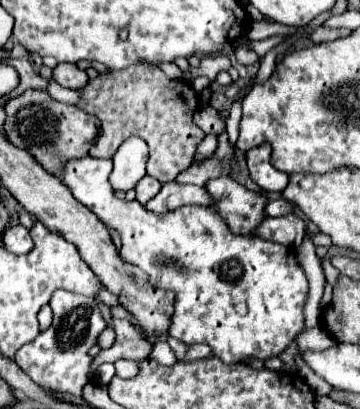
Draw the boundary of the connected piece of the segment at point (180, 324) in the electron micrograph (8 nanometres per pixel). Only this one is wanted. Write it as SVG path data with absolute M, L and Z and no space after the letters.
M92 156L70 160L62 168L62 182L78 202L86 204L106 226L120 232L122 258L126 262L144 268L154 286L176 292L170 336L186 344L208 344L214 356L224 364L278 356L298 336L304 328L302 308L308 296L308 280L290 248L258 236L232 234L222 216L206 206L182 206L170 214L150 214L138 200L128 202L114 194L108 182L108 168L112 168L112 160L98 160Z

